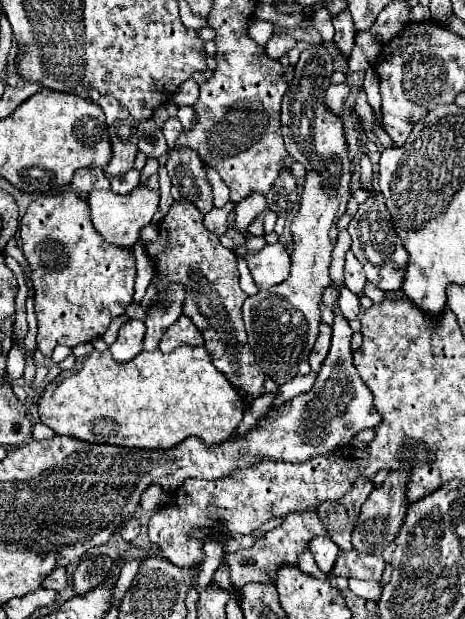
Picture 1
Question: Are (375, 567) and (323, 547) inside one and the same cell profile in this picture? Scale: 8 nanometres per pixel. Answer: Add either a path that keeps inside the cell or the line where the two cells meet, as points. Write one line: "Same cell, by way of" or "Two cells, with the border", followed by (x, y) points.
Two cells, with the border (333, 572), (336, 564), (336, 559), (339, 557), (341, 550)

